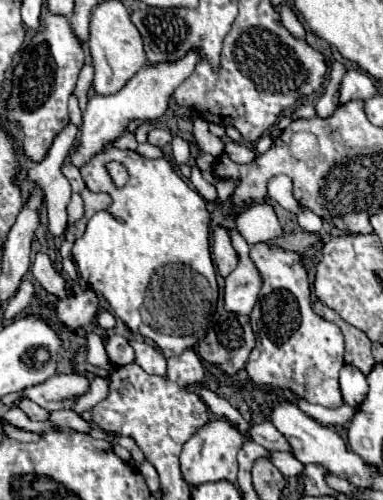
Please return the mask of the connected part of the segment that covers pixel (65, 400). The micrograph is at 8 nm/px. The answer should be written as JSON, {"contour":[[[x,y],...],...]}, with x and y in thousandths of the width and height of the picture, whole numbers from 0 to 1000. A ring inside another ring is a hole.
{"contour":[[[180,746],[180,750],[138,750],[123,762],[65,778],[60,790],[107,810],[123,822],[144,818],[185,818],[196,810],[196,798],[217,790],[232,774],[232,762],[222,750]]]}

